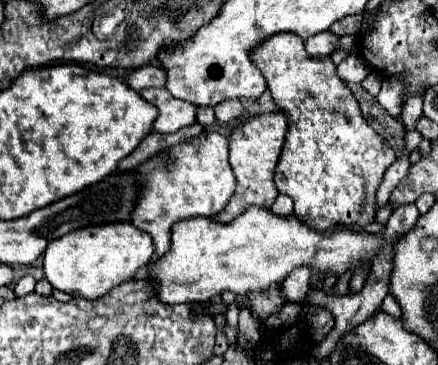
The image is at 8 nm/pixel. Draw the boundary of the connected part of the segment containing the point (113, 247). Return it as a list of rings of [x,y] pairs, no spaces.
[[[93,224],[47,244],[43,254],[43,272],[55,290],[87,300],[101,298],[113,286],[131,280],[133,274],[153,258],[153,240],[143,230],[129,224]]]

